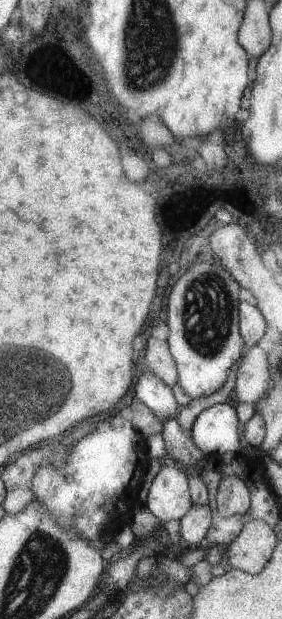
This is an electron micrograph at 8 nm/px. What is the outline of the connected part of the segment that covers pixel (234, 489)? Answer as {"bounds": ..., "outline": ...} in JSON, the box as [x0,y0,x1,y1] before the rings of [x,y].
{"bounds":[217,475,250,515],"outline":[[[227,475],[218,482],[217,508],[222,515],[229,513],[242,515],[250,505],[250,490],[240,478]]]}

